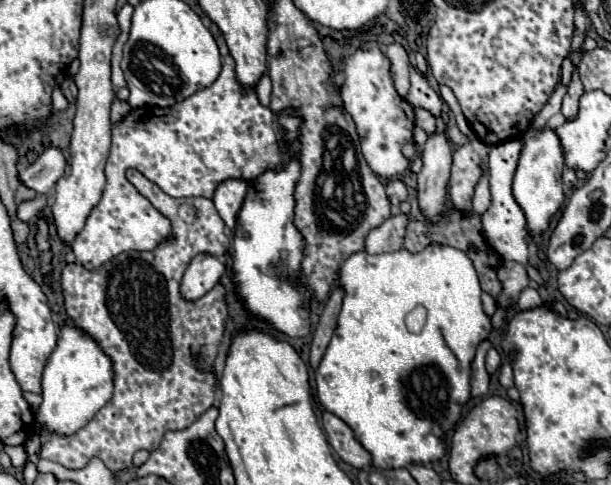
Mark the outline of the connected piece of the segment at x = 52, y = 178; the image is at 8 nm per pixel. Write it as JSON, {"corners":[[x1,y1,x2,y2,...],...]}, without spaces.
{"corners":[[51,145,35,159,35,163,31,163,27,169,21,169,19,177,27,187,35,189,37,193,45,193,57,183,57,179,63,177,65,163,63,151]]}

